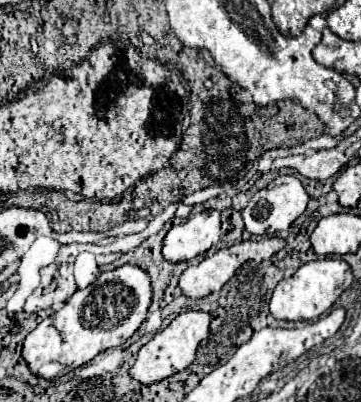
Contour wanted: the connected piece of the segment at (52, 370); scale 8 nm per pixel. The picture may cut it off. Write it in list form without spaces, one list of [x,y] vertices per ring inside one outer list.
[[[123,264],[99,274],[97,282],[77,290],[61,310],[45,318],[23,342],[23,358],[33,374],[59,380],[67,372],[87,364],[99,352],[121,346],[147,316],[151,304],[151,278],[137,264]]]

